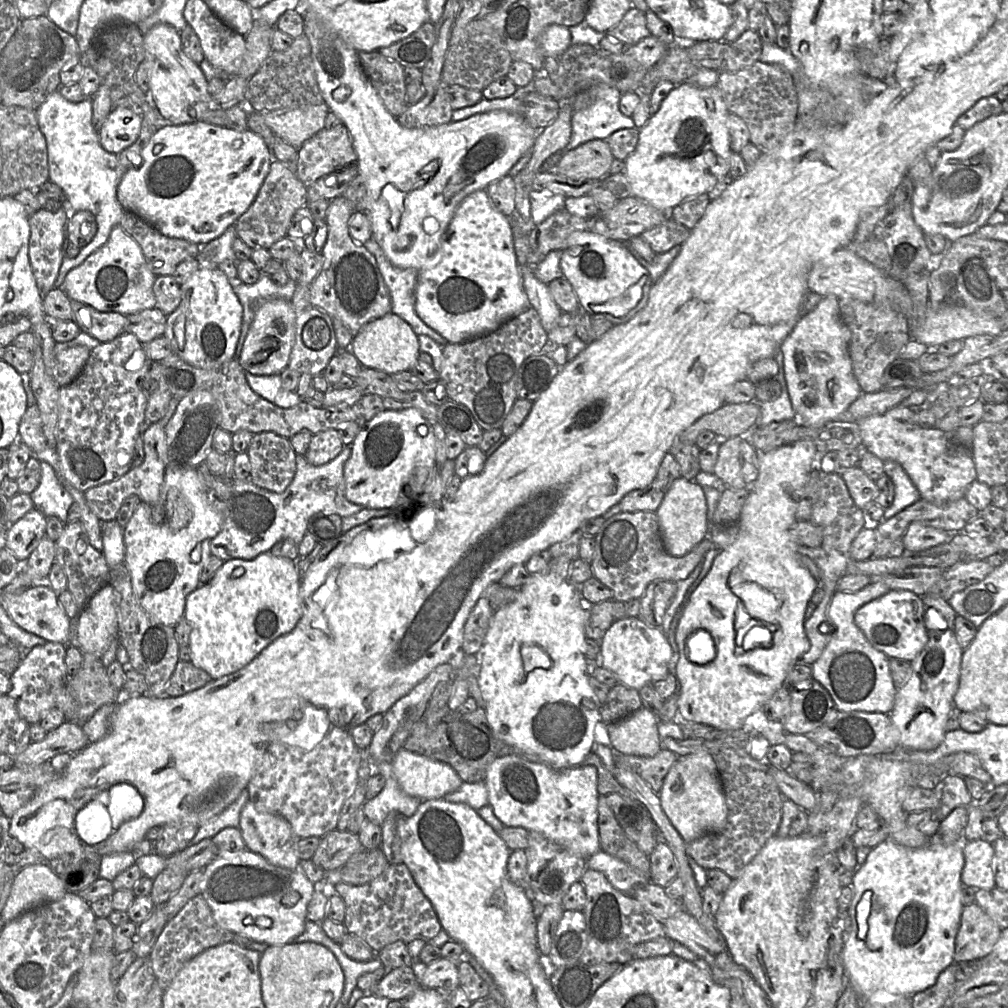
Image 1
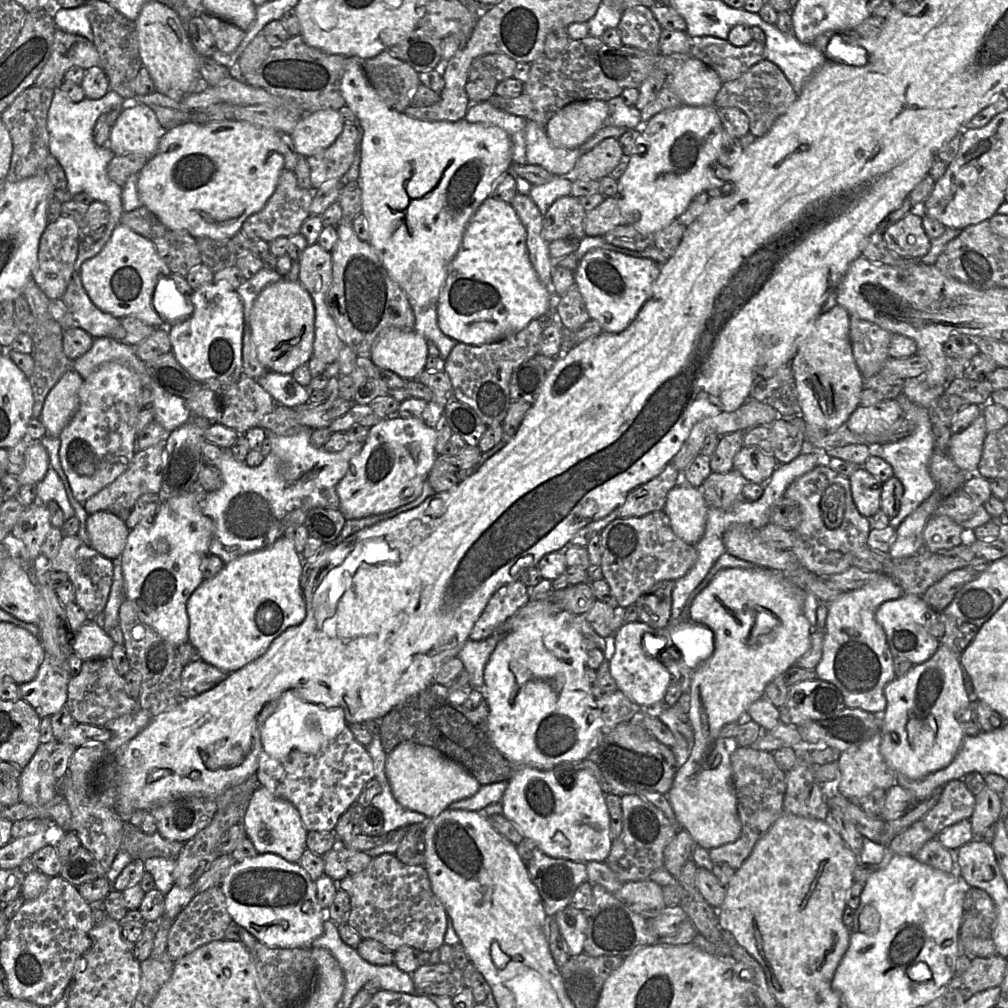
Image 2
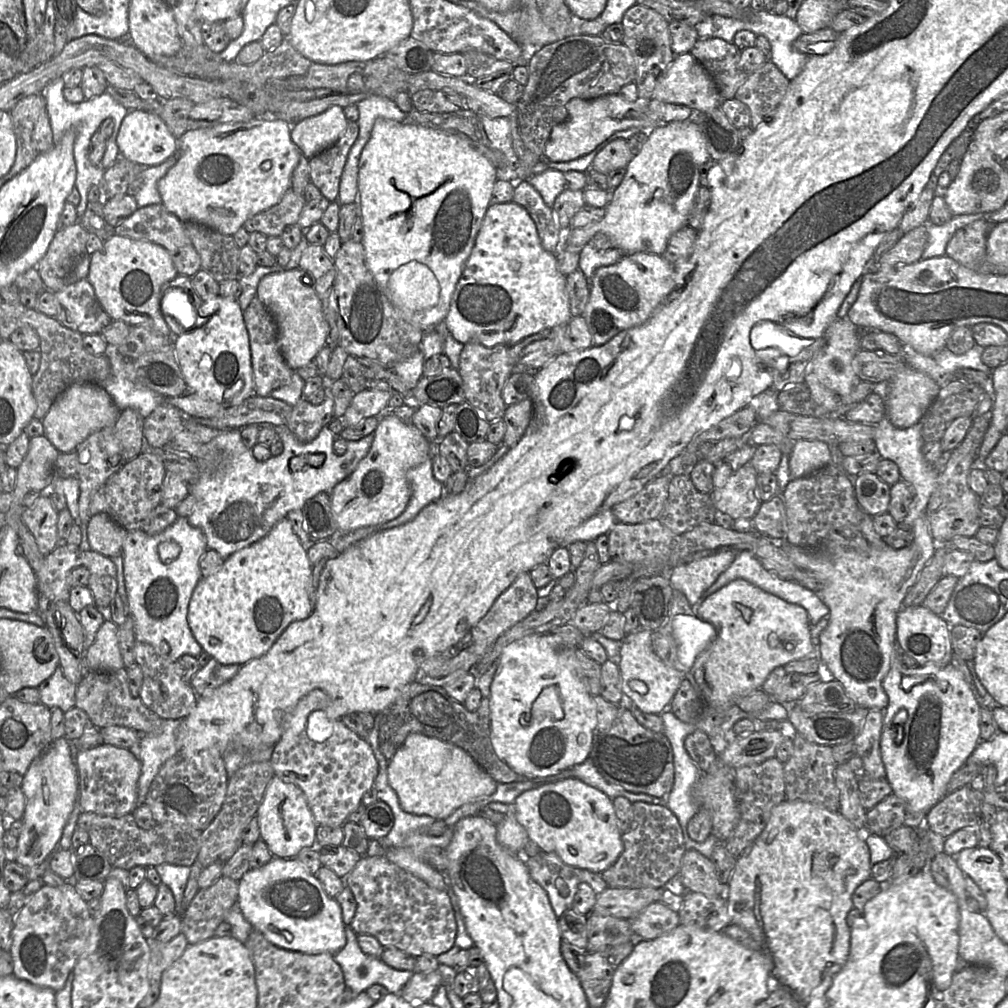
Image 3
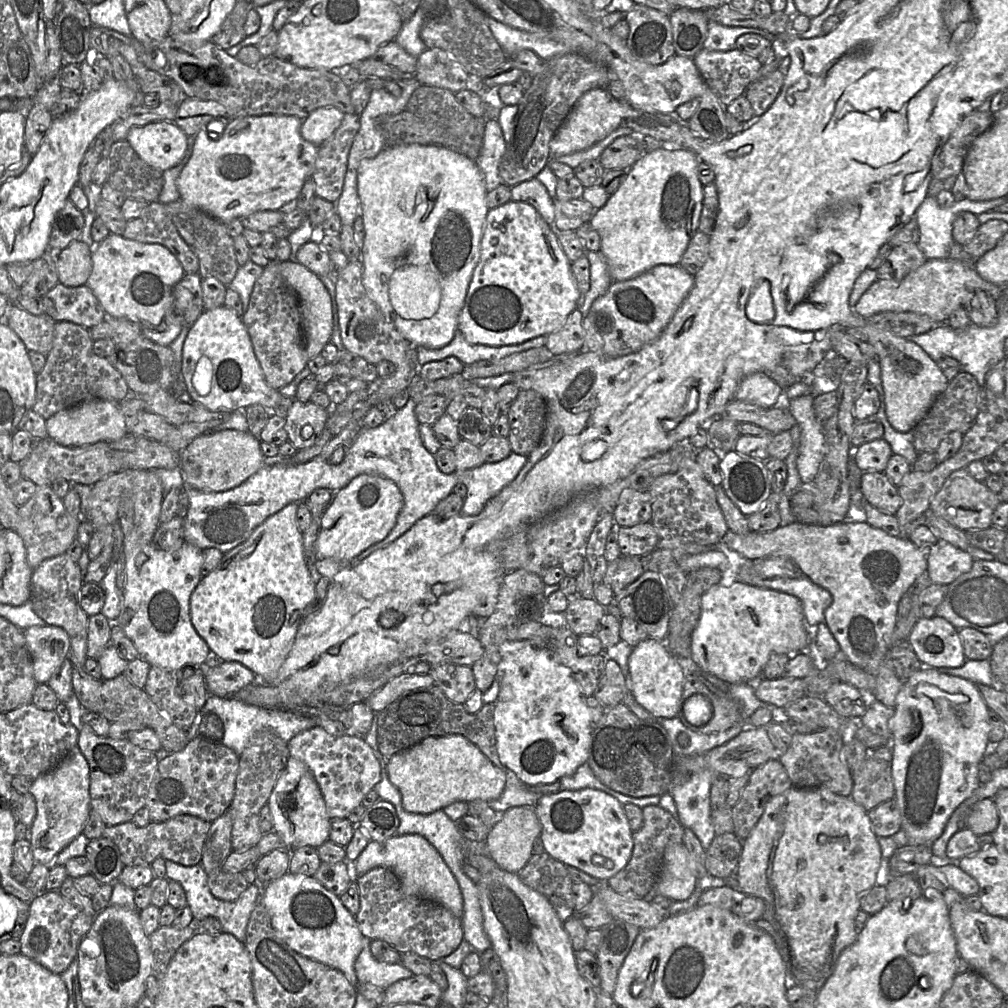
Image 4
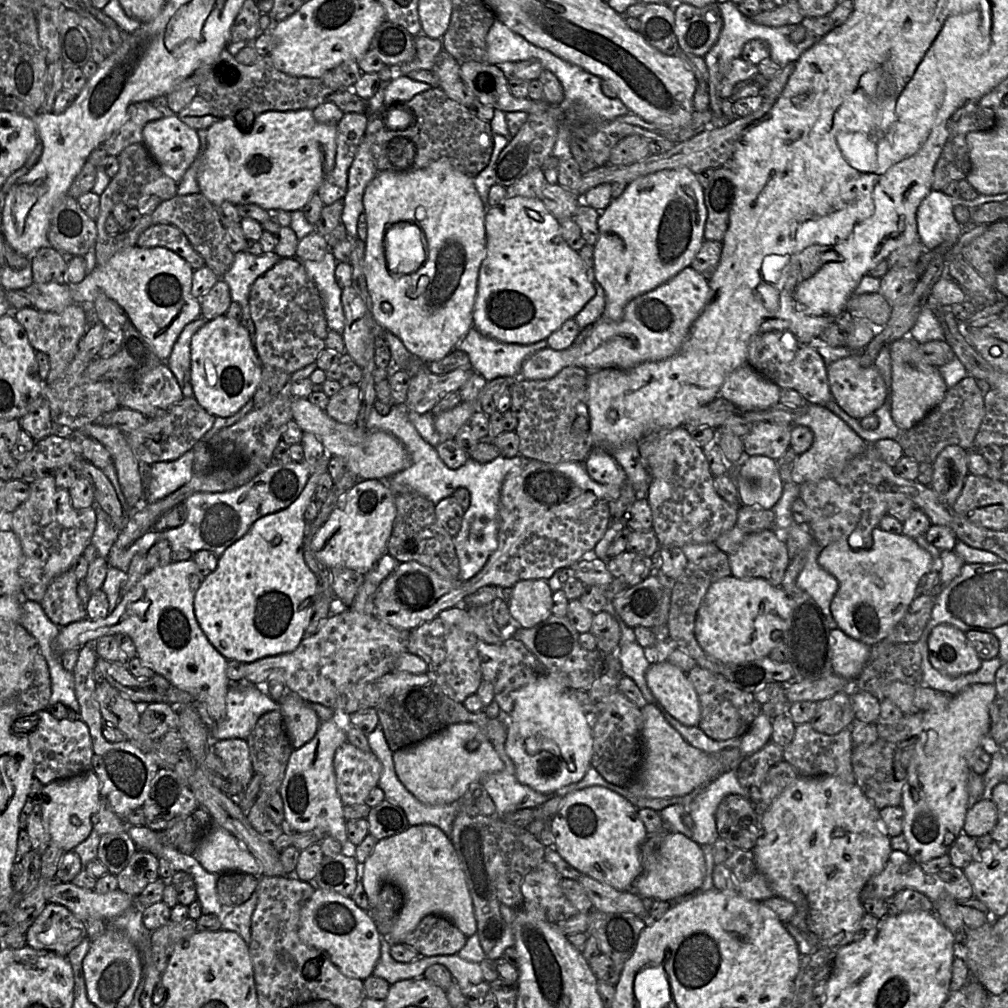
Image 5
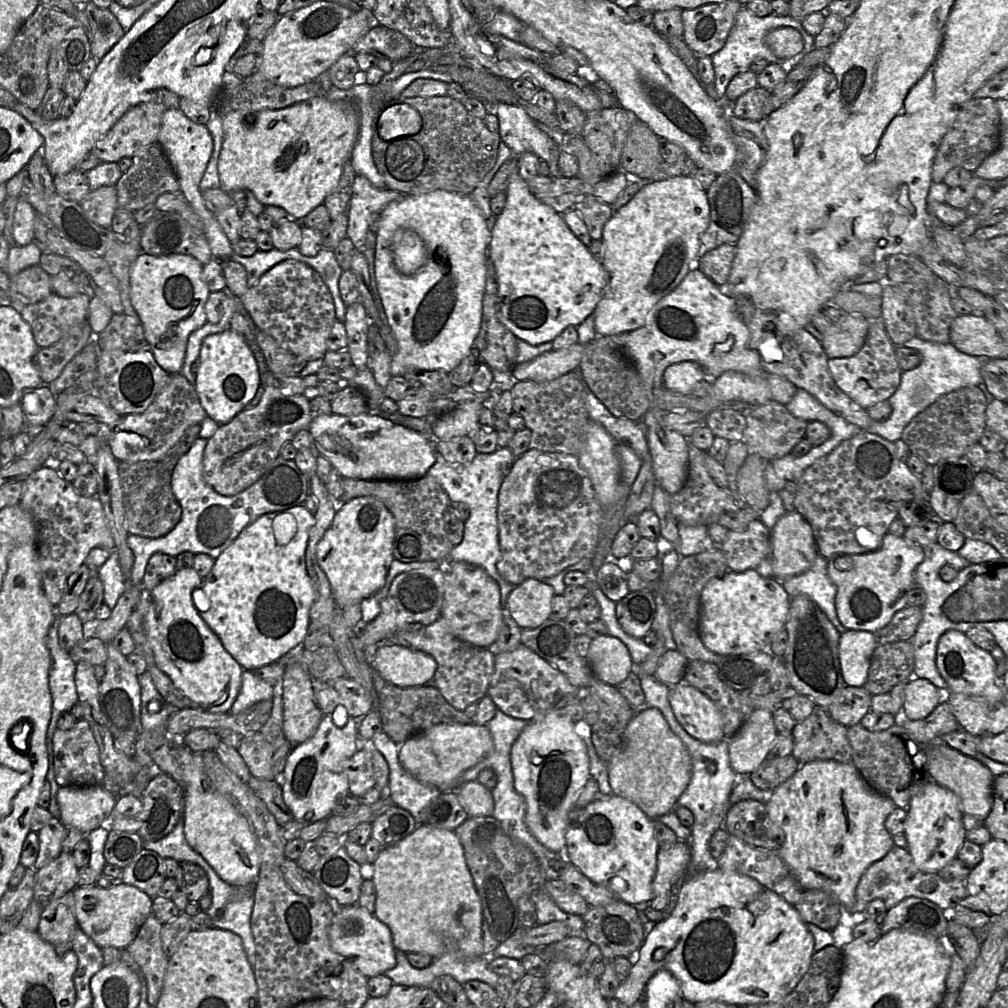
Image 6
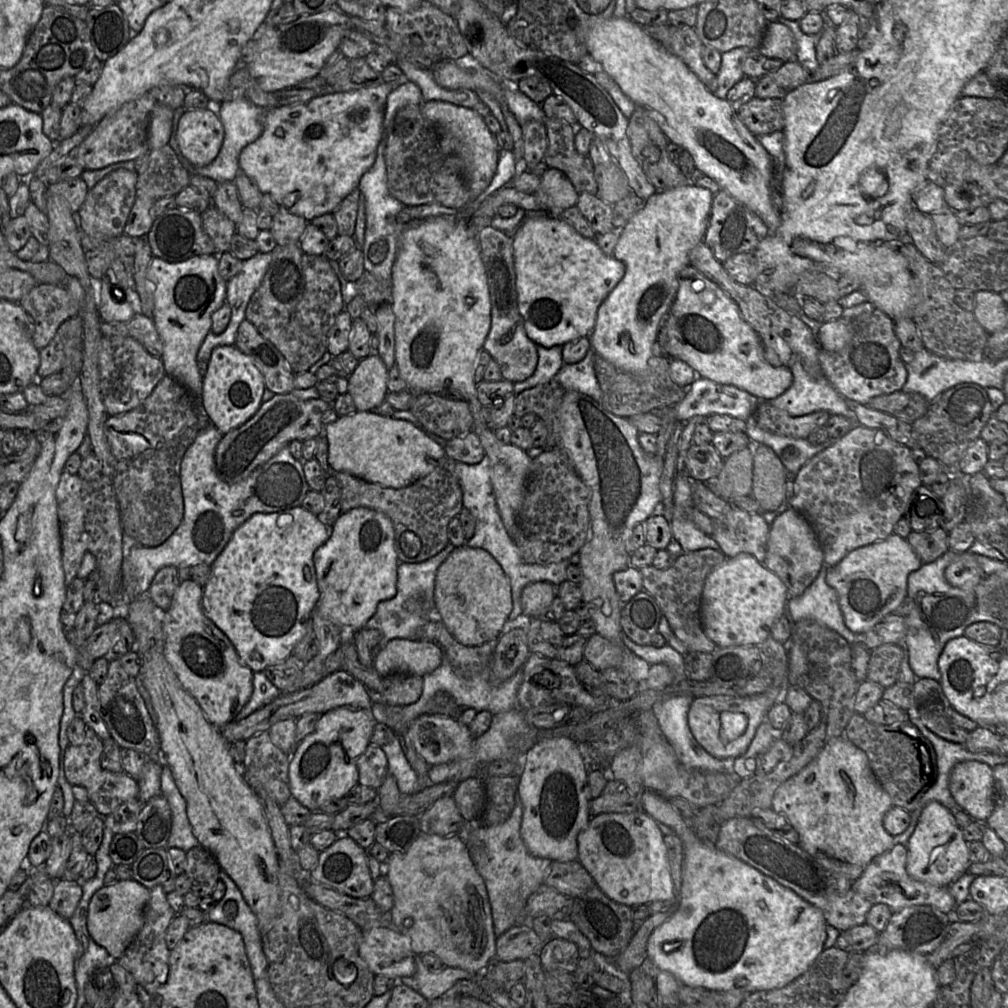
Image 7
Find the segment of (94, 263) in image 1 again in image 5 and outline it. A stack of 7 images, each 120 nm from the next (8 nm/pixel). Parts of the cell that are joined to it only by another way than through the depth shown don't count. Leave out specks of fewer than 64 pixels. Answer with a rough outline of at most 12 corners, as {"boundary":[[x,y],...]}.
{"boundary":[[135,245],[68,286],[121,306],[166,362],[201,316],[193,271],[165,247]]}

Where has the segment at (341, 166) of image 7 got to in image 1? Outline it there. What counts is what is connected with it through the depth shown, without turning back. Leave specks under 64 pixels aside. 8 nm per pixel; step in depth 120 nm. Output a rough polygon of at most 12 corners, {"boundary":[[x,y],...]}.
{"boundary":[[167,125],[117,199],[204,245],[255,200],[272,153],[250,129]]}

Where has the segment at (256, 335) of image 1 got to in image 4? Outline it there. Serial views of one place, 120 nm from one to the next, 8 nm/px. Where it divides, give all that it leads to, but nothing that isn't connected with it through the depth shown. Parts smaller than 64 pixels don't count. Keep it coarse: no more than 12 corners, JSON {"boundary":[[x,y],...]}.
{"boundary":[[296,261],[280,272],[299,298],[308,359],[332,337],[330,294]]}

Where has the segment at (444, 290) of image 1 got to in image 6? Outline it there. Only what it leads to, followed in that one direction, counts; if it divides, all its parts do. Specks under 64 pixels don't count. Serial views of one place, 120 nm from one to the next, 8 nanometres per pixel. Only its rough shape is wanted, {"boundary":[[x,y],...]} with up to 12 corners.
{"boundary":[[519,171],[491,229],[499,320],[552,342],[608,273]]}

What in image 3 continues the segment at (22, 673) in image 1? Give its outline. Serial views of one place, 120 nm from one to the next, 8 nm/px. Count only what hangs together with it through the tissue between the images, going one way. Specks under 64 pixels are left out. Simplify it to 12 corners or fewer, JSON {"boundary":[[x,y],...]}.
{"boundary":[[60,666],[38,686],[41,704],[67,712],[77,685]]}

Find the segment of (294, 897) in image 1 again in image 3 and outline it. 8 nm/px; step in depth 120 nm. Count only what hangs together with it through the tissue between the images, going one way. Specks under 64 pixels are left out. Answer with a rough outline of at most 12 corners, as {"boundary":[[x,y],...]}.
{"boundary":[[296,858],[238,884],[244,917],[272,944],[346,945],[336,898]]}

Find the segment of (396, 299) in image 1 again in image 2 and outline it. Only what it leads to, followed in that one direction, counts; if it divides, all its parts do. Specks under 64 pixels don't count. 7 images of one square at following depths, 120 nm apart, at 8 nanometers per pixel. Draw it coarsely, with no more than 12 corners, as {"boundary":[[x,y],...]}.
{"boundary":[[435,305],[413,310],[414,330],[446,359],[458,341],[438,326]]}

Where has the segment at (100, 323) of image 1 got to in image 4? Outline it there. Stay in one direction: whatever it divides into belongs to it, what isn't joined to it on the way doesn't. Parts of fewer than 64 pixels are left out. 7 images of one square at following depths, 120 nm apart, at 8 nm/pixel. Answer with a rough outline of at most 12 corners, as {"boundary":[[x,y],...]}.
{"boundary":[[58,282],[45,314],[90,330],[105,312],[87,285]]}

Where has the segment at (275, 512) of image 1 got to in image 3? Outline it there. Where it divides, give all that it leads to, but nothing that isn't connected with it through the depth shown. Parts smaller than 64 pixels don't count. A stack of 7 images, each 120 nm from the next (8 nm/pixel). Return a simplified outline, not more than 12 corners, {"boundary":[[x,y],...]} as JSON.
{"boundary":[[272,426],[258,461],[229,428],[198,457],[187,517],[223,559],[332,489],[374,433],[333,451]]}

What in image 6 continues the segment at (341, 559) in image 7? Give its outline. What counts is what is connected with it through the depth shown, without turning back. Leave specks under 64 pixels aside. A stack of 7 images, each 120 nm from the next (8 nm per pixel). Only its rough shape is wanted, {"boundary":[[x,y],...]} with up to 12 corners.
{"boundary":[[338,504],[316,545],[338,609],[385,584],[394,517]]}

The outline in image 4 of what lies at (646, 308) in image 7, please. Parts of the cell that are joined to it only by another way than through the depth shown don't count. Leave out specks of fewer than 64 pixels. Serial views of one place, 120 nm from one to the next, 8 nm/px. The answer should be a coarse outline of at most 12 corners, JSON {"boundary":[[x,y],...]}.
{"boundary":[[643,152],[590,225],[613,282],[679,265],[697,155]]}

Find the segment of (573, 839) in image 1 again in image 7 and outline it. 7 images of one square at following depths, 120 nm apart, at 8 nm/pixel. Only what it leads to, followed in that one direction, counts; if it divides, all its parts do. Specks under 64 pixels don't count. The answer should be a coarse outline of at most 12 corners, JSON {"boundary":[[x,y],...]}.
{"boundary":[[646,812],[591,817],[577,861],[629,907],[675,902]]}

